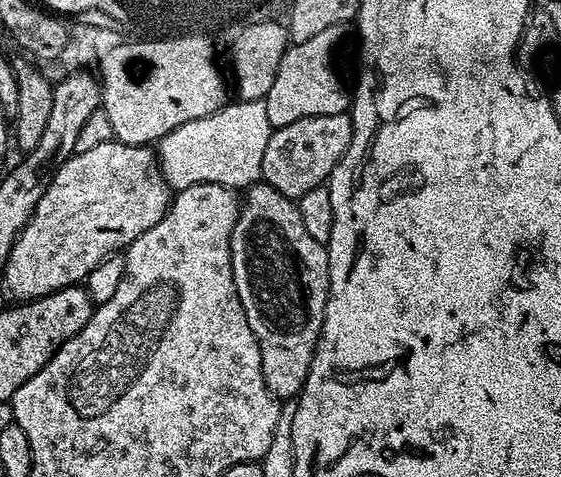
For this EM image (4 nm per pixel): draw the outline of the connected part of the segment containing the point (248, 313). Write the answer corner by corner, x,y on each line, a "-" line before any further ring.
259,181
253,187
245,188
241,196
238,216
230,234
230,264
244,317
248,317
248,325
260,345
264,385
275,399
293,400
301,393
310,372
330,296
330,253
327,244
316,241
316,237
304,229
304,220
300,218
295,200
272,189
265,181

